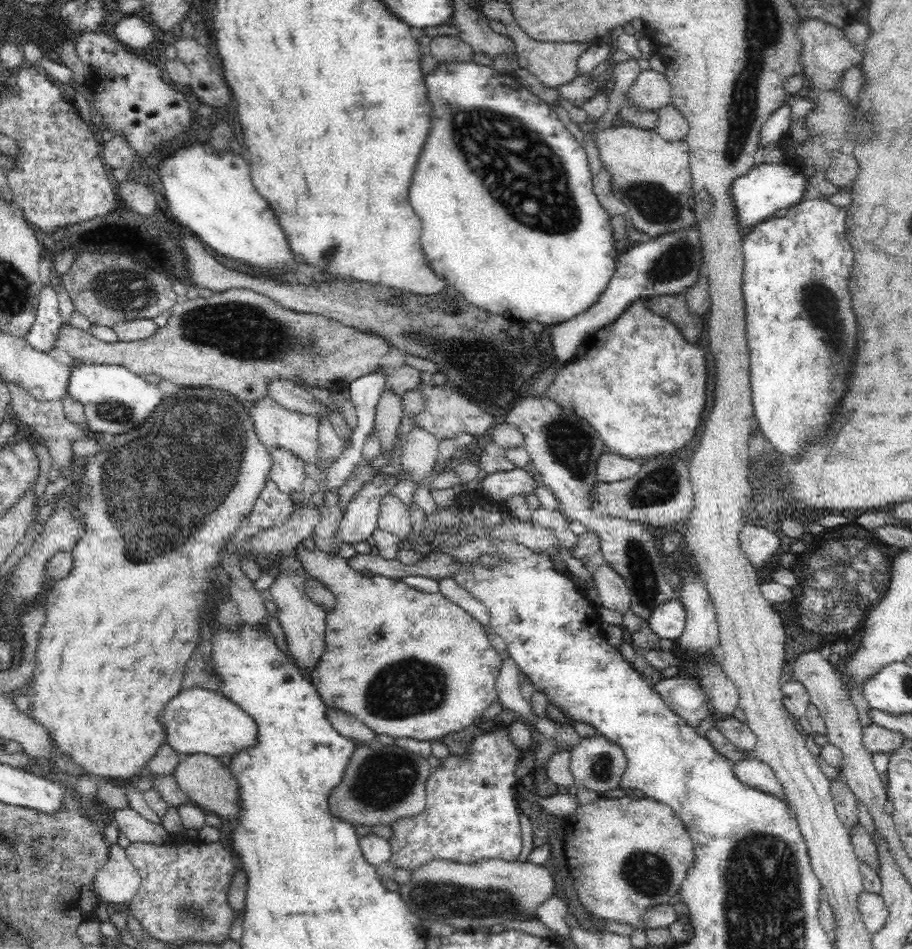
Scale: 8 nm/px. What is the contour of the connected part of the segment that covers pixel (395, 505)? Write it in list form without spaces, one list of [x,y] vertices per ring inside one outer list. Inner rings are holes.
[[[388,494],[380,503],[377,529],[390,532],[406,544],[407,536],[411,532],[409,507],[405,506],[395,495]]]

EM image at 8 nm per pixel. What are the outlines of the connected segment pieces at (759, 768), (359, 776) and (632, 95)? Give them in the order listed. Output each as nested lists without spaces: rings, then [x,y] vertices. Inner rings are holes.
[[[756,756],[748,759],[742,759],[732,764],[732,773],[742,784],[750,785],[750,787],[770,793],[770,795],[780,796],[784,803],[788,804],[788,809],[795,818],[795,811],[792,810],[791,804],[787,802],[780,781],[774,775],[768,764],[761,762]]]
[[[362,745],[352,753],[344,776],[329,795],[329,811],[333,818],[353,826],[390,826],[400,818],[420,814],[426,806],[426,780],[431,774],[428,759],[404,750],[398,745]]]
[[[644,70],[625,94],[640,109],[660,110],[672,104],[668,80],[654,70]]]

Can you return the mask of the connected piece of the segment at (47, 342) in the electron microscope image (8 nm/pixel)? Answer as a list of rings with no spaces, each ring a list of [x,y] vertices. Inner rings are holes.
[[[45,286],[40,292],[34,324],[25,339],[34,350],[48,352],[54,349],[62,324],[56,291],[52,286]]]

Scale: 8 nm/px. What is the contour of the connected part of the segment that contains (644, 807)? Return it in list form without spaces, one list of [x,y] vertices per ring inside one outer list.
[[[621,793],[608,794],[579,805],[566,818],[564,850],[573,888],[581,904],[597,918],[623,922],[645,930],[641,916],[651,907],[664,904],[678,894],[694,860],[693,842],[678,815],[666,803],[652,797],[632,799]]]

